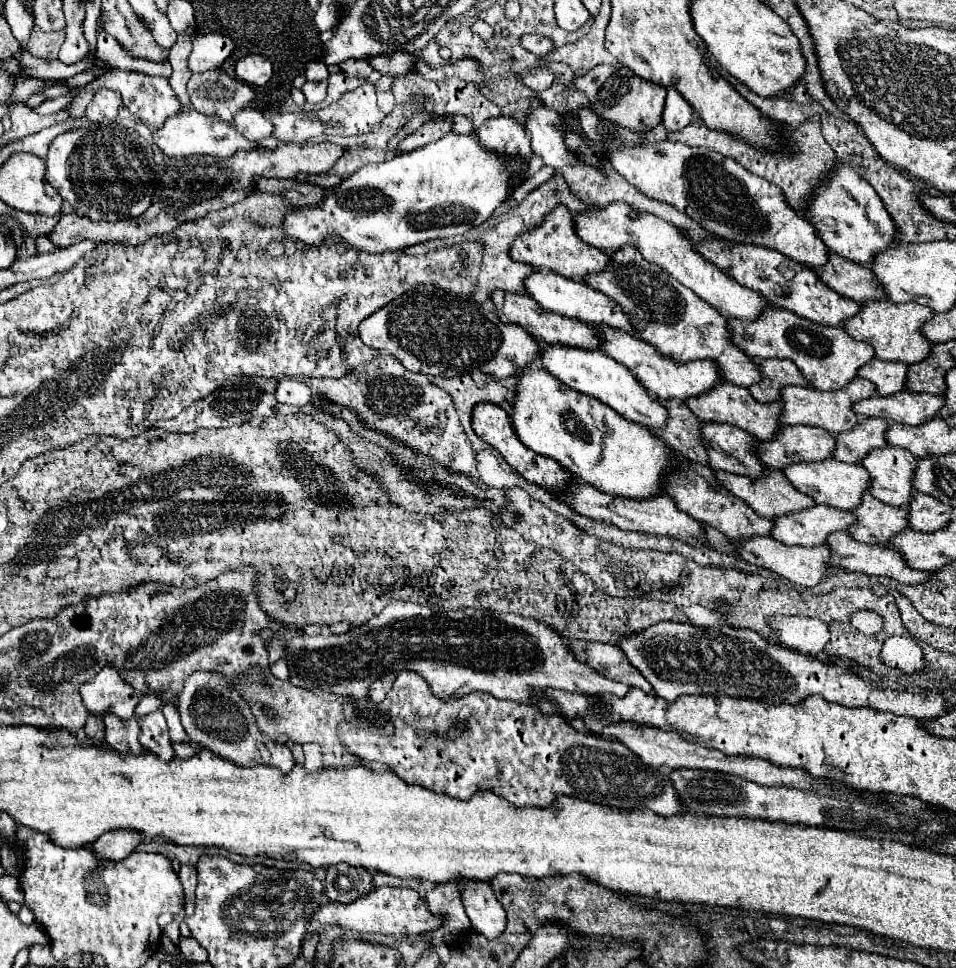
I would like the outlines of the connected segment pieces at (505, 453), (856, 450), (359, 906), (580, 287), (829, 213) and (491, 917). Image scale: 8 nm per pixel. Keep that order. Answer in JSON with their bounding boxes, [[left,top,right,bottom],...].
[[473,402,575,494],[835,418,889,464],[305,886,441,940],[525,272,633,334],[805,164,899,266],[455,878,505,938]]

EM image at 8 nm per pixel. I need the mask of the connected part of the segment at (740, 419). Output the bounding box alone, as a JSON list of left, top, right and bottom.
[685,382,783,440]

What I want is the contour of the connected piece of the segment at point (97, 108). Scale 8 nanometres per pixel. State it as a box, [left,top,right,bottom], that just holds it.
[87,88,121,124]

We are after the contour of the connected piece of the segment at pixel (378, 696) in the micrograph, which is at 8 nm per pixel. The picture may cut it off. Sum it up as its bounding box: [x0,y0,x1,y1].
[369,672,398,702]

